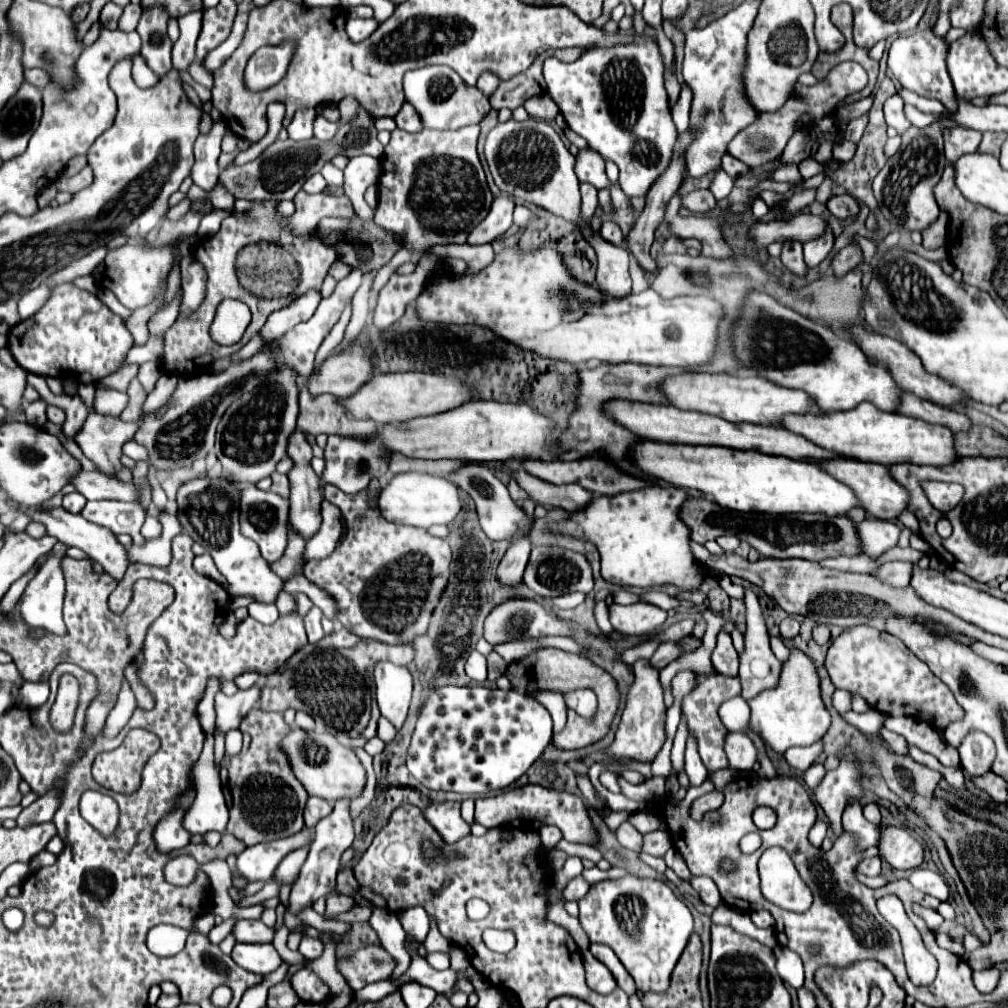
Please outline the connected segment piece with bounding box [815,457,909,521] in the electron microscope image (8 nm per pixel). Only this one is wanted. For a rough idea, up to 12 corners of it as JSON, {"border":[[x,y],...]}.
{"border":[[815,461],[877,519],[897,519],[909,493],[885,465]]}

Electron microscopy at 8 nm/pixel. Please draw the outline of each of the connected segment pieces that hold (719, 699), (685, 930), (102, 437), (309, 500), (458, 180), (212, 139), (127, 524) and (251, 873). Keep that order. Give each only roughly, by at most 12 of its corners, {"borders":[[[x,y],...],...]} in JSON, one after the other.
{"borders":[[[699,675],[681,713],[699,755],[715,773],[727,767],[717,709],[741,693],[739,677]],[[659,879],[591,885],[579,921],[637,993],[669,989],[693,931]],[[89,413],[75,441],[105,473],[141,421]],[[305,433],[289,437],[289,521],[305,539],[321,525],[321,479]],[[479,125],[395,129],[375,223],[465,243],[493,201]],[[217,121],[195,143],[191,179],[209,191],[219,181],[217,159],[227,125]],[[87,501],[91,523],[143,539],[147,511],[139,503]],[[313,829],[247,847],[237,869],[247,881],[269,881],[291,851],[313,841]]]}

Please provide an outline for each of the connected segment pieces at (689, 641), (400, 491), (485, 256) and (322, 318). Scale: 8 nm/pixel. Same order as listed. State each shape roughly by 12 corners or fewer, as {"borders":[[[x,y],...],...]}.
{"borders":[[[695,635],[679,639],[681,653],[691,653],[701,647]],[[399,473],[379,495],[397,525],[449,525],[457,487],[427,473]],[[439,245],[439,257],[459,257],[469,273],[479,273],[493,261],[493,247]],[[341,279],[315,315],[281,337],[289,365],[307,377],[315,353],[361,285]]]}

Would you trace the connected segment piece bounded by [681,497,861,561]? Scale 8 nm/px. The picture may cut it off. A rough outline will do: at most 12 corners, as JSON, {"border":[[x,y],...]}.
{"border":[[689,497],[705,545],[735,535],[763,557],[861,555],[855,523],[825,513],[739,513]]}

